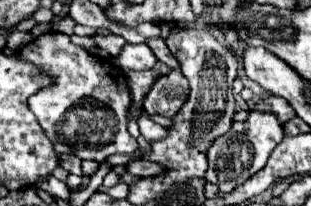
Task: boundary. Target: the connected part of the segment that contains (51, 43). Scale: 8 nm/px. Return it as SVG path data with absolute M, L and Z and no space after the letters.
M60 32L42 34L26 44L18 56L52 78L50 86L44 86L28 98L28 108L38 118L44 134L52 140L58 156L76 152L80 160L102 164L112 154L132 154L138 148L136 140L126 130L132 98L128 80L118 66L92 56Z

